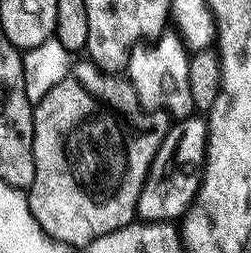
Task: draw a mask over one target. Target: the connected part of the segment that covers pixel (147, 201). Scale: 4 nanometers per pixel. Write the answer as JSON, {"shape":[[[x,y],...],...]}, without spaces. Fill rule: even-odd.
{"shape":[[[192,114],[172,123],[147,175],[147,182],[137,204],[137,216],[143,222],[175,222],[195,203],[203,167],[207,158],[207,120]]]}

